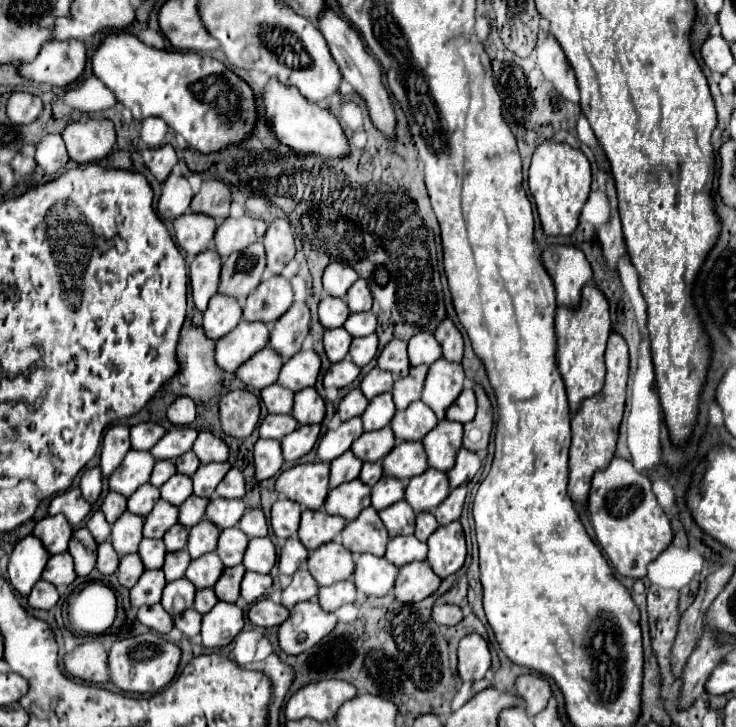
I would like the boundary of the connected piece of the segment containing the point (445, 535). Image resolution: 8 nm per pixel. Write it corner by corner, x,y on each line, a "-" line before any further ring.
460,522
440,526
436,536
428,540
428,562
432,570
446,578
462,568
466,560
466,540

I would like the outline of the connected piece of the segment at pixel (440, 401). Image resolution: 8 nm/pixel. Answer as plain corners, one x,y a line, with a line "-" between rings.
440,358
428,370
422,390
422,402
434,410
438,420
444,420
448,406
460,396
462,388
464,388
462,366
448,364
444,358

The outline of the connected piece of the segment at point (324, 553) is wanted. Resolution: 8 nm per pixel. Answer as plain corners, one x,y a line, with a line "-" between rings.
328,542
310,552
308,570
320,586
330,586
354,574
354,558
340,542

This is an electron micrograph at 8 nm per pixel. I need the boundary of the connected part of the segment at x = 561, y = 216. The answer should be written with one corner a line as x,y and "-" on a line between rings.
544,140
540,148
536,148
528,170
528,186
536,200
536,208
546,236
568,236
576,230
580,210
590,194
590,182
590,162
582,150
572,148
568,142
554,140

